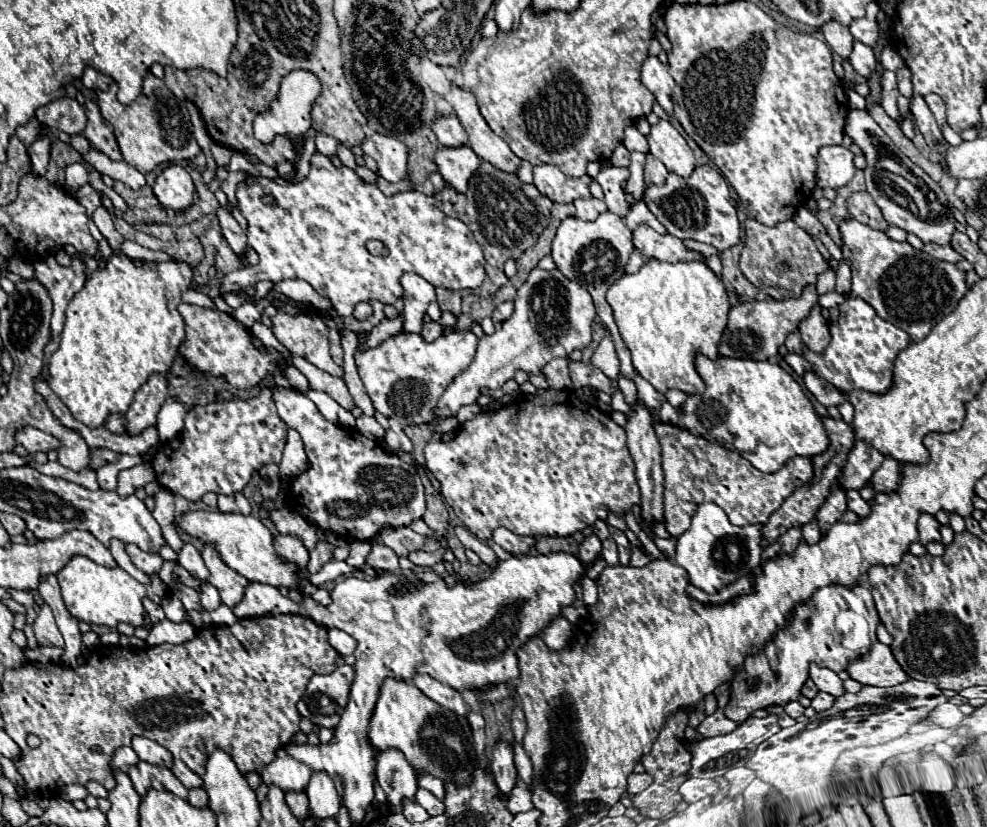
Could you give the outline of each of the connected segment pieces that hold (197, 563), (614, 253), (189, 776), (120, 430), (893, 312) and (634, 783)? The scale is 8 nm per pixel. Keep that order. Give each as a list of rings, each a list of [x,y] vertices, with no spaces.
[[[184,543],[180,553],[178,553],[178,563],[190,571],[196,579],[200,581],[206,581],[208,579],[208,569],[204,565],[204,559],[200,557],[200,551],[192,545],[192,543]]]
[[[612,211],[600,213],[600,217],[596,221],[582,221],[578,217],[568,217],[560,223],[556,237],[552,241],[552,257],[556,261],[556,267],[572,281],[580,281],[580,285],[584,285],[584,289],[588,289],[588,293],[594,299],[596,305],[596,315],[600,317],[600,321],[610,329],[612,333],[612,341],[616,345],[616,353],[620,359],[620,373],[630,377],[634,375],[634,367],[632,367],[632,357],[626,349],[626,345],[622,343],[622,337],[618,333],[614,315],[610,305],[606,303],[606,291],[608,287],[618,281],[624,275],[624,267],[628,263],[628,257],[632,255],[634,245],[632,245],[632,231],[626,227],[624,219],[618,217]]]
[[[176,759],[176,761],[174,761],[172,773],[174,773],[174,775],[184,783],[184,787],[188,787],[188,789],[192,789],[192,787],[202,787],[202,785],[204,785],[202,777],[200,777],[200,775],[196,775],[192,769],[188,769],[180,759]]]
[[[114,413],[106,419],[106,429],[110,431],[110,433],[114,433],[114,435],[126,435],[128,433],[128,429],[126,429],[126,419],[120,415],[120,417],[114,417]]]
[[[852,217],[844,219],[838,231],[842,237],[842,255],[852,267],[850,295],[868,301],[882,319],[904,329],[912,341],[924,339],[944,315],[956,309],[960,297],[968,291],[964,273],[948,261],[936,261],[908,243],[892,241],[882,231],[874,231]]]
[[[632,773],[632,775],[628,775],[628,793],[636,795],[636,793],[644,791],[652,781],[654,779],[648,773]]]

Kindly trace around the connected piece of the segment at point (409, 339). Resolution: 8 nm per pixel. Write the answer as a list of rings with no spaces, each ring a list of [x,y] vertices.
[[[448,331],[442,337],[438,337],[432,343],[426,343],[420,335],[414,333],[398,333],[390,339],[386,339],[382,345],[378,345],[376,349],[364,351],[364,353],[356,353],[356,367],[360,373],[360,379],[376,407],[376,411],[380,411],[386,417],[398,419],[402,425],[420,425],[420,423],[428,423],[432,421],[432,405],[436,405],[440,393],[444,393],[444,389],[454,381],[456,375],[460,375],[464,369],[468,369],[474,353],[476,353],[476,335],[474,333],[454,333]]]

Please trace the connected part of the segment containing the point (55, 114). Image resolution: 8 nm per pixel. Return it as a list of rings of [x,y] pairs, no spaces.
[[[70,97],[56,99],[56,101],[40,107],[36,113],[38,113],[38,121],[42,125],[46,125],[48,129],[54,129],[54,131],[64,131],[68,135],[78,135],[86,127],[84,109],[78,105],[76,99],[70,99]]]

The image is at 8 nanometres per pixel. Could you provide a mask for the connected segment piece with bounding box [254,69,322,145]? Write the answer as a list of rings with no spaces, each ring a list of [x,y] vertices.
[[[298,69],[298,71],[288,73],[280,83],[278,95],[270,103],[270,109],[266,113],[256,115],[256,119],[254,119],[254,137],[258,141],[262,141],[264,145],[272,143],[276,139],[276,135],[284,135],[290,141],[296,141],[298,135],[304,135],[310,129],[310,125],[312,125],[310,111],[312,111],[312,105],[314,105],[314,101],[318,99],[320,93],[322,93],[322,83],[316,77],[316,73],[306,71],[306,69]]]

